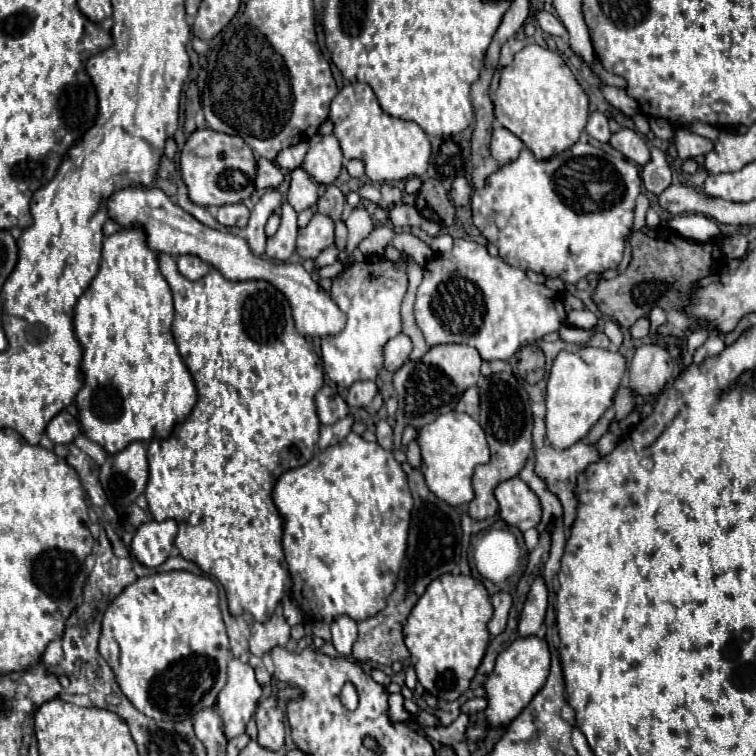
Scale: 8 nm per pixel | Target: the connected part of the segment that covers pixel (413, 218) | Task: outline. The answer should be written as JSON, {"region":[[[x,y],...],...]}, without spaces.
{"region":[[[404,204],[390,206],[388,218],[396,228],[418,228],[422,224],[422,216],[418,214],[416,206],[404,206]]]}

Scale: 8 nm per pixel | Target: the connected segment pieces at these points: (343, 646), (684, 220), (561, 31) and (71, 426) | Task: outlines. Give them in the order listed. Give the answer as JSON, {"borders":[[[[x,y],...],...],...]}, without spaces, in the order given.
{"borders":[[[[338,616],[338,618],[330,624],[330,630],[332,630],[332,644],[334,644],[334,648],[338,650],[338,654],[350,656],[352,644],[354,644],[354,640],[356,640],[356,636],[358,636],[356,620],[352,620],[350,616]]],[[[678,214],[668,220],[668,226],[694,242],[710,242],[720,236],[718,224],[702,214]]],[[[538,10],[536,22],[538,22],[538,26],[540,26],[546,34],[550,34],[550,36],[562,36],[562,38],[566,36],[566,28],[564,28],[562,22],[558,20],[558,16],[554,16],[554,14],[546,12],[546,10]]],[[[62,410],[50,420],[50,424],[46,426],[46,434],[54,444],[70,444],[80,434],[80,424],[72,414]]]]}

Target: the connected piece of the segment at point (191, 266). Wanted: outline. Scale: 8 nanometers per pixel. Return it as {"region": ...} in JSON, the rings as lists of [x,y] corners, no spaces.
{"region":[[[180,256],[178,270],[190,280],[200,280],[210,272],[210,266],[204,260],[200,260],[198,256]]]}

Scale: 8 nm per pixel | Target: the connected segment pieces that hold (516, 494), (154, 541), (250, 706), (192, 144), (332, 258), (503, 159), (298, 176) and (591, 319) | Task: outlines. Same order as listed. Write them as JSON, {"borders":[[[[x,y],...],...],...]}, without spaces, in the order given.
{"borders":[[[[518,476],[500,482],[494,496],[500,504],[500,518],[506,524],[518,528],[520,532],[538,526],[542,516],[538,496]]],[[[164,520],[164,522],[144,522],[132,540],[132,554],[138,562],[142,562],[148,568],[160,566],[172,550],[174,538],[176,538],[176,522]]],[[[238,658],[230,660],[228,682],[216,700],[220,718],[224,722],[224,736],[228,740],[246,732],[246,724],[256,712],[260,694],[262,686],[256,682],[254,670]]],[[[196,128],[180,154],[182,180],[188,186],[188,196],[198,206],[236,204],[250,198],[258,174],[258,158],[254,150],[240,138],[210,128]]],[[[330,246],[330,248],[322,250],[320,256],[315,259],[315,270],[333,264],[336,260],[338,260],[338,248],[336,248],[336,246]]],[[[504,126],[494,128],[492,142],[490,142],[490,152],[498,160],[500,166],[504,166],[504,164],[512,162],[514,158],[518,158],[522,148],[524,148],[522,140],[518,136],[514,136],[510,130],[506,130]]],[[[300,166],[300,168],[294,168],[290,172],[290,190],[288,190],[288,204],[300,212],[308,206],[314,206],[316,200],[318,200],[318,188],[316,184],[312,184],[312,178],[310,174]]],[[[572,310],[566,318],[566,324],[574,328],[594,328],[596,320],[596,314],[590,310]]]]}

